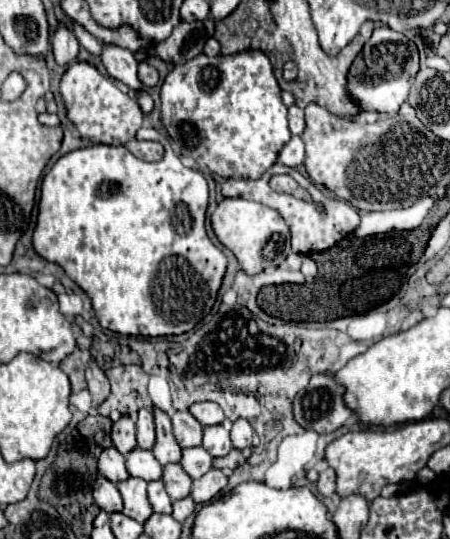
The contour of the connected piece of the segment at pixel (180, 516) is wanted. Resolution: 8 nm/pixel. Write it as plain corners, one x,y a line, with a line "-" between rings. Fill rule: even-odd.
187,496
187,498
183,498
183,500
177,500
177,502
173,502
173,518
177,520
177,522
185,522
191,514
193,514
193,510
195,510
195,502

